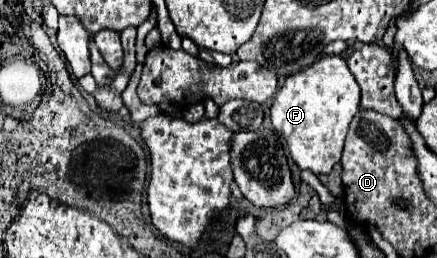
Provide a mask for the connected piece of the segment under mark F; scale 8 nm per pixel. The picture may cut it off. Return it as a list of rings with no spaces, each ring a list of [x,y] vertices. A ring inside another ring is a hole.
[[[325,55],[319,61],[315,61],[313,65],[305,67],[303,71],[289,75],[285,79],[285,83],[281,85],[281,89],[277,91],[277,95],[273,99],[273,105],[269,107],[269,115],[271,115],[273,127],[285,137],[291,157],[299,165],[299,169],[309,169],[315,175],[331,173],[333,165],[339,163],[339,159],[341,159],[343,141],[345,141],[349,123],[351,123],[353,115],[357,113],[359,99],[361,99],[361,89],[359,89],[355,77],[351,75],[345,59],[341,59],[339,55]]]

